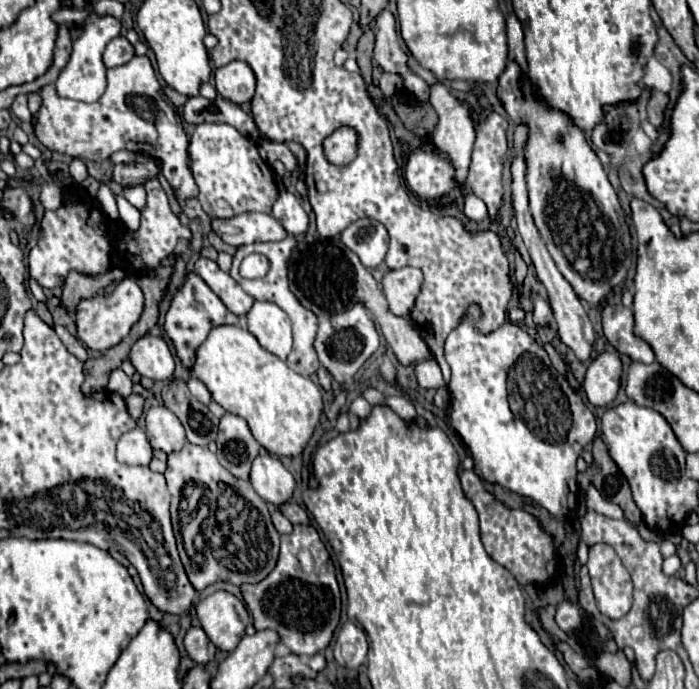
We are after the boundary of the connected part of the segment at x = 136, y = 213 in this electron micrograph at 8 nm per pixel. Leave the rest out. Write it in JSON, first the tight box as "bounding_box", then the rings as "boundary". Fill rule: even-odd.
{"bounding_box":[114,195,140,230],"boundary":[[[114,195],[121,222],[127,229],[137,230],[140,224],[140,211],[133,207],[123,196]]]}

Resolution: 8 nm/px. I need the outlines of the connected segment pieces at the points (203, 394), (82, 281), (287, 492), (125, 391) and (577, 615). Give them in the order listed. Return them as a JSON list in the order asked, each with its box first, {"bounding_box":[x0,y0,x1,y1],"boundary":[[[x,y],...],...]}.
[{"bounding_box":[189,380,211,404],"boundary":[[[199,380],[189,382],[189,390],[191,390],[191,394],[193,394],[199,402],[203,402],[203,404],[209,404],[209,402],[211,402],[211,392],[205,388],[203,382],[199,382]]]},{"bounding_box":[61,268,125,316],"boundary":[[[121,268],[107,270],[105,274],[101,274],[101,278],[85,278],[81,274],[69,274],[65,280],[65,286],[63,286],[61,302],[67,308],[67,312],[71,316],[75,316],[75,312],[77,312],[75,308],[79,306],[79,302],[83,298],[93,298],[97,292],[101,292],[103,288],[111,286],[115,280],[121,280],[121,278],[125,278],[125,270],[121,270]]]},{"bounding_box":[249,450,295,506],"boundary":[[[261,450],[259,456],[253,460],[251,474],[249,474],[253,490],[269,504],[279,506],[287,502],[295,490],[295,478],[291,472],[279,462],[277,456]]]},{"bounding_box":[109,368,131,398],"boundary":[[[117,368],[113,374],[111,374],[111,382],[109,382],[109,390],[111,392],[119,392],[123,398],[127,398],[131,394],[131,380],[125,376],[125,372],[121,368]]]},{"bounding_box":[555,600,581,632],"boundary":[[[563,600],[557,608],[557,614],[555,614],[555,620],[559,624],[561,630],[565,632],[575,632],[579,630],[581,626],[581,610],[577,604],[569,602],[569,600]]]}]

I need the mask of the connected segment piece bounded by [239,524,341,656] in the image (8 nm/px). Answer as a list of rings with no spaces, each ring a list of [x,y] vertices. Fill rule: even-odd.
[[[295,524],[291,534],[283,534],[279,560],[273,572],[257,584],[241,584],[239,588],[253,616],[255,630],[259,632],[275,630],[281,638],[281,644],[285,644],[291,650],[291,654],[313,656],[317,652],[323,652],[329,646],[333,632],[339,624],[341,598],[339,598],[339,586],[337,586],[335,568],[331,564],[329,552],[325,550],[325,544],[321,542],[313,526]],[[301,548],[311,552],[315,560],[313,572],[303,572],[297,560],[297,554]]]

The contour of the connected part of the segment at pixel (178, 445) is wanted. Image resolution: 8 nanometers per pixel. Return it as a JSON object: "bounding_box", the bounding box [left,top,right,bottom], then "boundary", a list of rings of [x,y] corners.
{"bounding_box":[145,406,187,454],"boundary":[[[151,406],[145,412],[145,434],[153,448],[163,450],[165,454],[181,450],[187,442],[185,430],[179,418],[165,406]]]}

